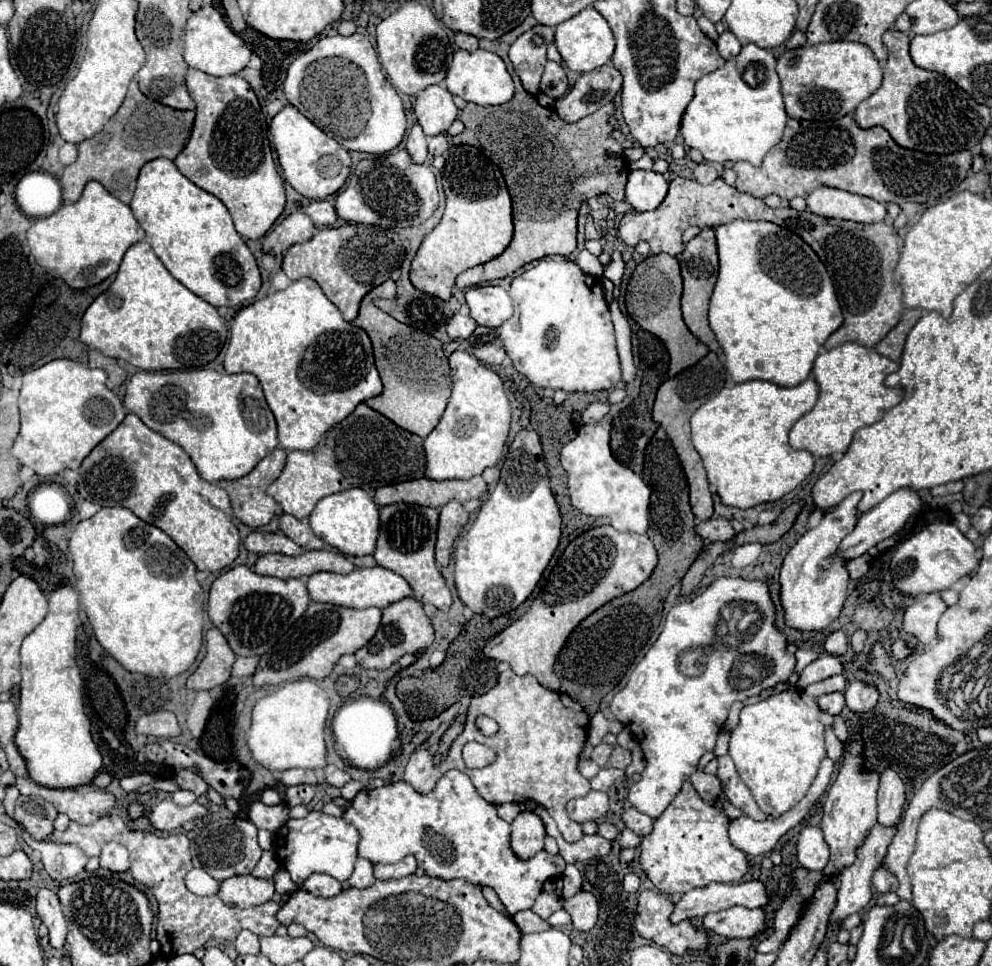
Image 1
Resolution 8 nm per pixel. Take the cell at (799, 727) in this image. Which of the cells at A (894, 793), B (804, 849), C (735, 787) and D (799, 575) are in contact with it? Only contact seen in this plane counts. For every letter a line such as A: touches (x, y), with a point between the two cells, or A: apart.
A: apart
B: apart
C: touches (747, 786)
D: apart

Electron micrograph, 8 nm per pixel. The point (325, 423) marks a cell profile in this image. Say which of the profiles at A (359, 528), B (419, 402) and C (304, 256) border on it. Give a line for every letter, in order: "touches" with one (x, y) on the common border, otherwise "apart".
A: apart
B: touches (379, 376)
C: touches (326, 296)

